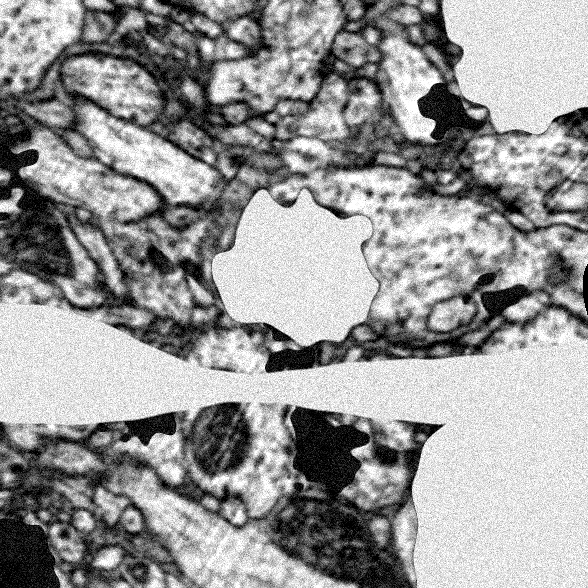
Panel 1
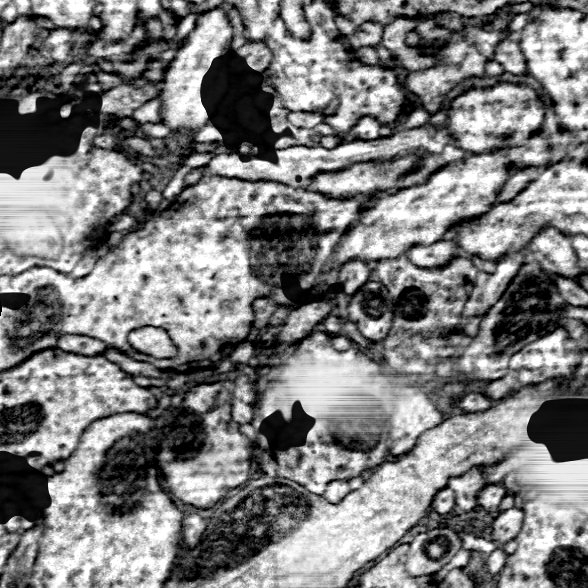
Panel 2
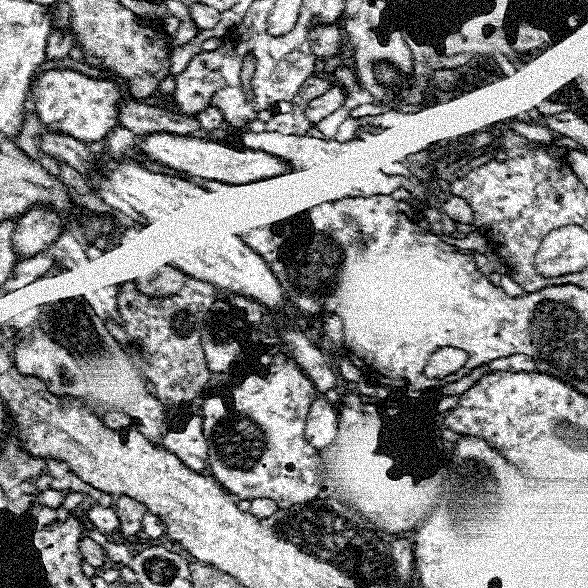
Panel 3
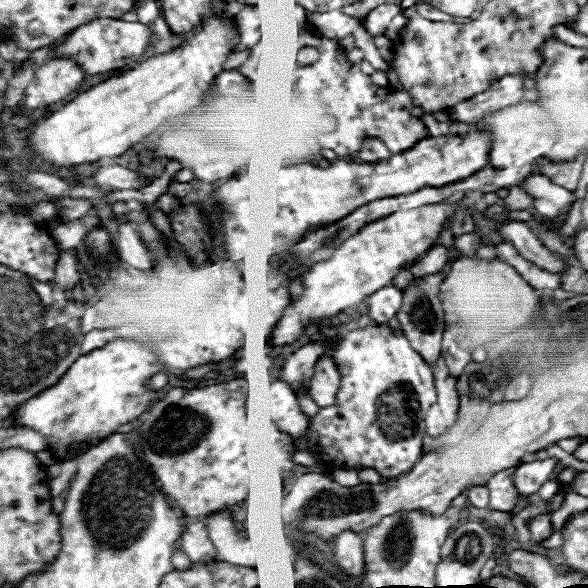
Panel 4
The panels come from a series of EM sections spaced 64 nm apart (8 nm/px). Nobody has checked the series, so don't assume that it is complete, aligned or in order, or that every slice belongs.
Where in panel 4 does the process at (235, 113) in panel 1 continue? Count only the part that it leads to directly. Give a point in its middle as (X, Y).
(374, 151)

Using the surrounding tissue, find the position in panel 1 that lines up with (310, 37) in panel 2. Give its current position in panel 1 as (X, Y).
(291, 26)

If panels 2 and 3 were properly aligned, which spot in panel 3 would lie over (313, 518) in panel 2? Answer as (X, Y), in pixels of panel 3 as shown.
(283, 537)

